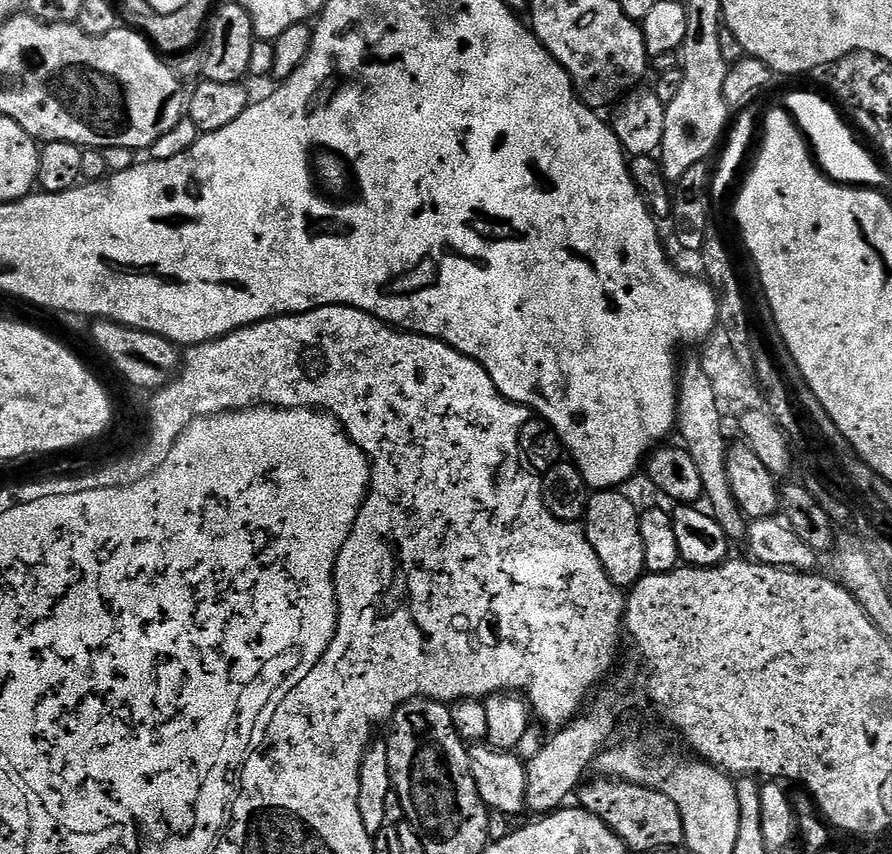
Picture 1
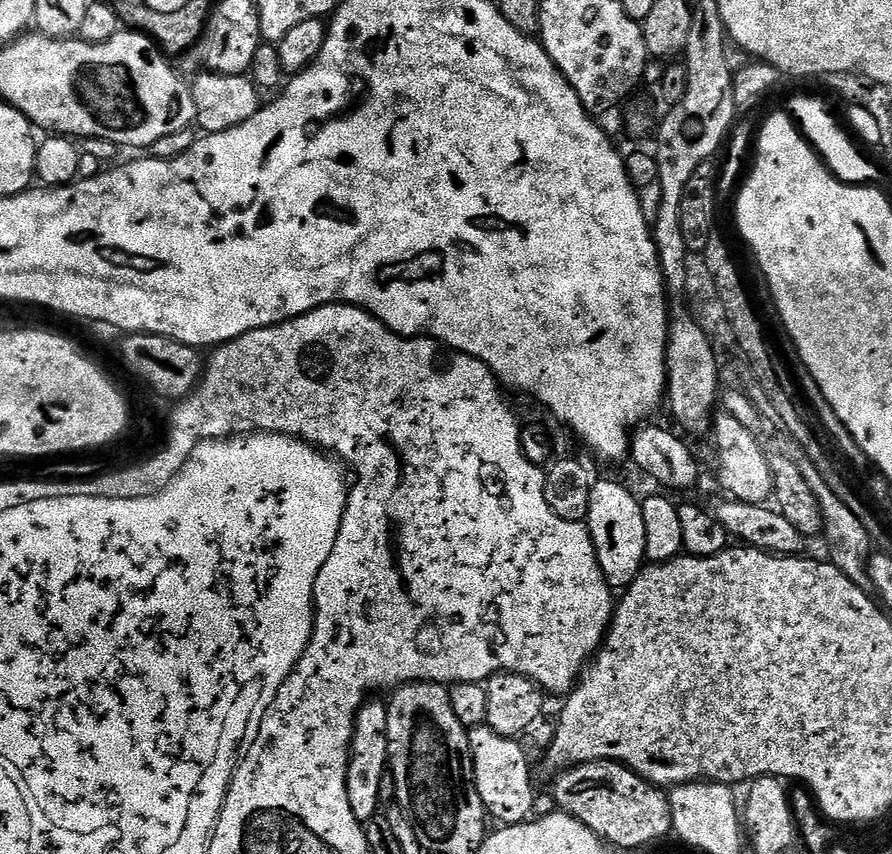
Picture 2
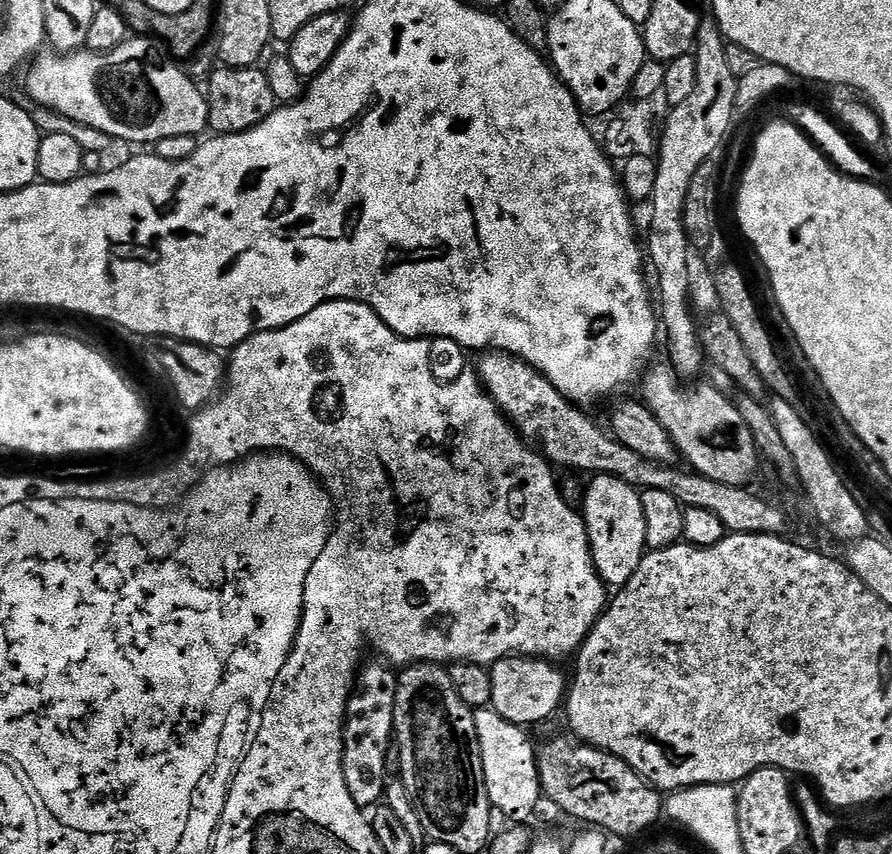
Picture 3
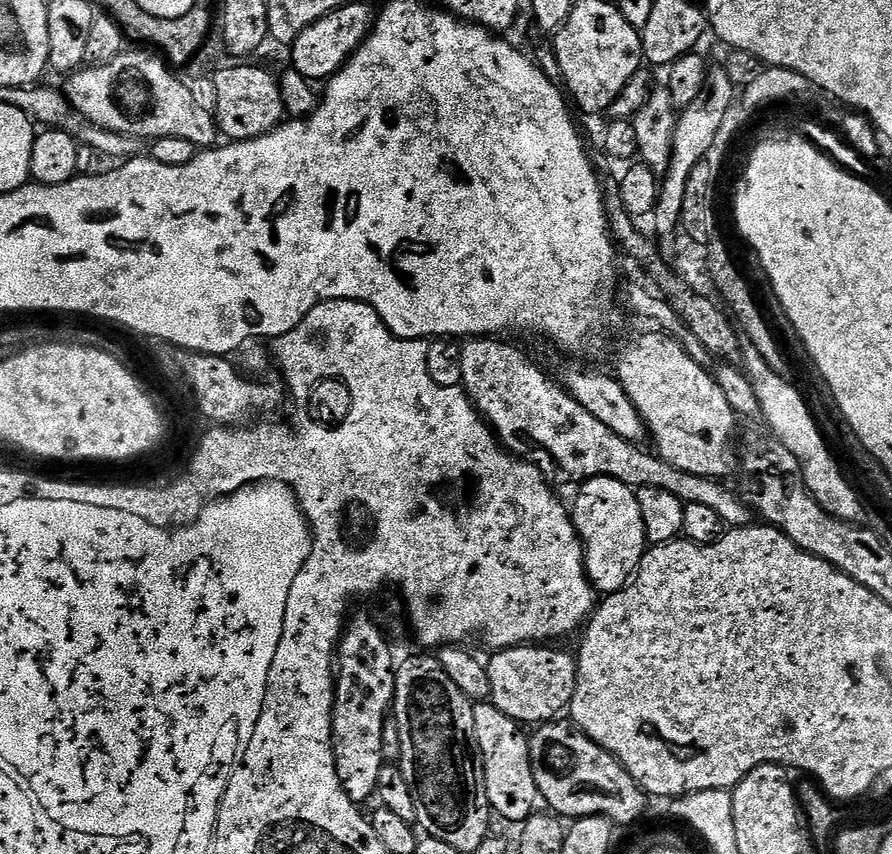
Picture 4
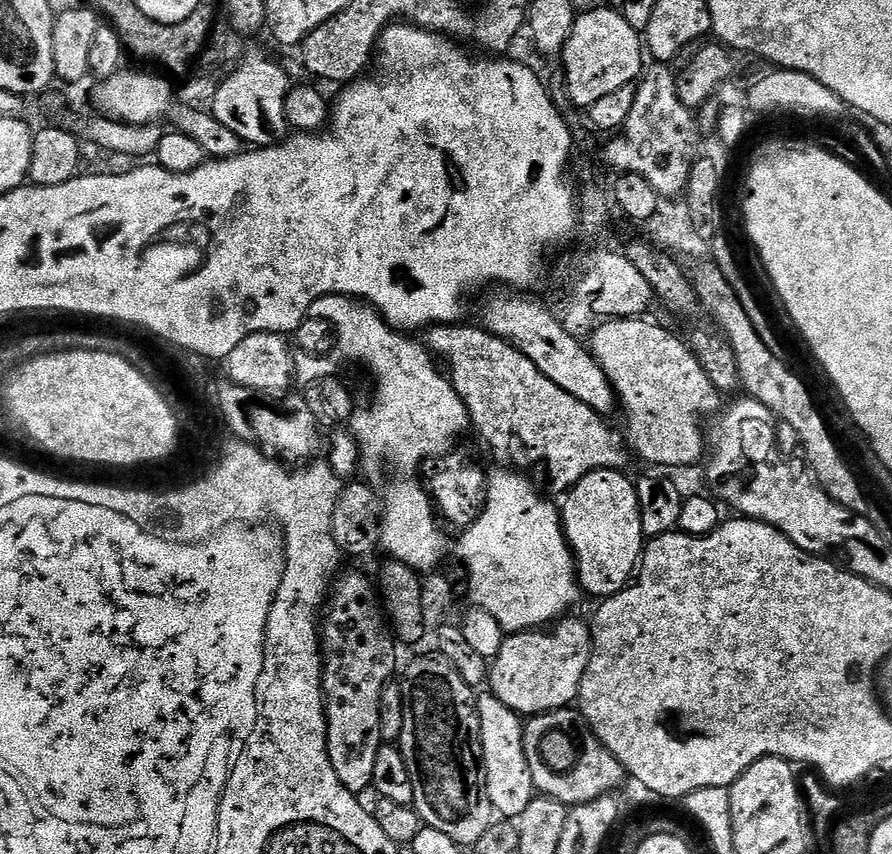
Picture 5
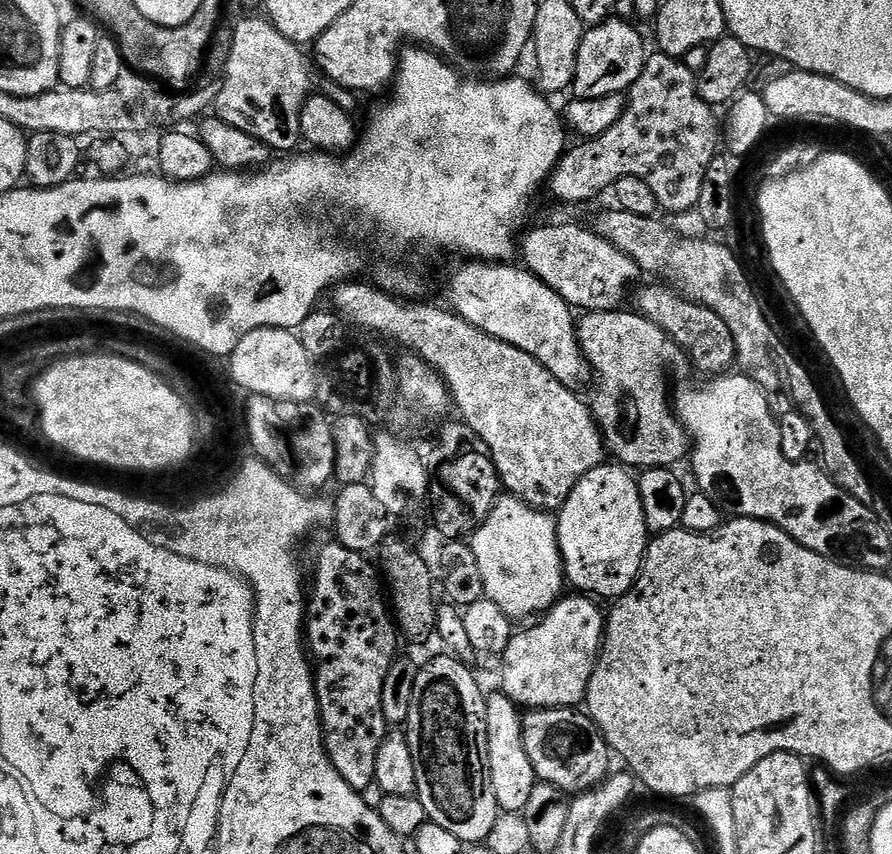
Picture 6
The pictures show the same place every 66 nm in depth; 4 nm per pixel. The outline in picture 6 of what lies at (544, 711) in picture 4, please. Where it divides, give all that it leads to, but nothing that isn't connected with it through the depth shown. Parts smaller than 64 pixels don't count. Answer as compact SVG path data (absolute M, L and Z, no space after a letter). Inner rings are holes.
M569 594L561 595L560 599L548 609L547 612L543 613L529 628L524 628L517 631L509 640L509 644L506 646L503 652L503 661L505 668L505 682L502 691L511 698L514 703L517 704L521 709L524 710L535 710L538 708L576 708L577 706L585 703L588 687L590 686L590 678L594 674L596 669L596 663L600 657L600 648L604 645L604 626L606 623L606 612L605 609L600 609L595 599L587 594Z

